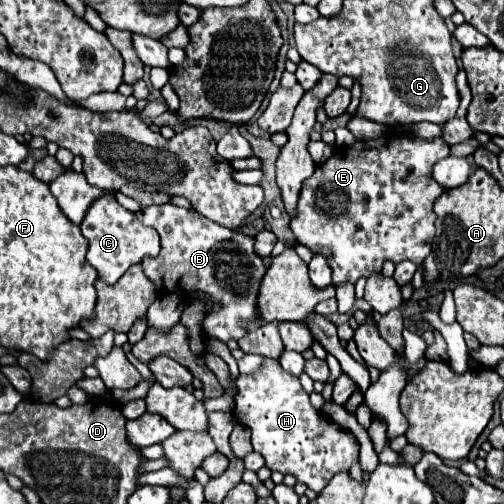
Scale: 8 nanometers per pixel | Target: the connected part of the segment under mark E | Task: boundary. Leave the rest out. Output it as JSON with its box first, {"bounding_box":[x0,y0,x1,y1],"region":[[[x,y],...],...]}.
{"bounding_box":[290,134,450,286],"region":[[[384,134],[376,140],[356,140],[348,146],[348,150],[336,148],[326,162],[316,166],[312,178],[304,180],[298,216],[290,222],[290,228],[296,240],[308,246],[312,254],[328,256],[328,266],[332,268],[332,286],[340,286],[344,282],[356,284],[360,278],[380,272],[386,260],[392,260],[394,264],[410,260],[416,266],[424,262],[436,232],[436,214],[432,204],[444,192],[444,186],[432,180],[432,168],[446,156],[450,156],[450,144],[444,144],[442,138],[424,140],[406,138],[406,134]]]}

